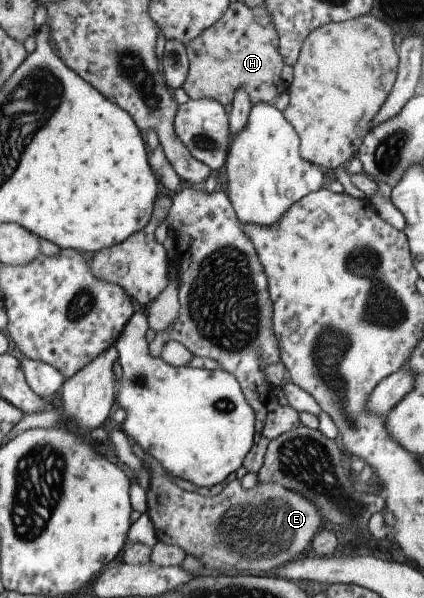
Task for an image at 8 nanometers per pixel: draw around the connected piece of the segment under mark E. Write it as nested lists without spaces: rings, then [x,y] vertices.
[[[143,452],[152,474],[150,486],[146,491],[148,514],[154,523],[158,541],[179,546],[184,553],[195,555],[214,573],[230,573],[234,570],[237,570],[238,574],[249,571],[267,573],[299,557],[320,528],[322,515],[319,508],[296,491],[288,490],[278,483],[257,481],[253,487],[245,489],[239,480],[233,479],[227,483],[224,490],[203,496],[179,488],[166,467],[155,457]]]

